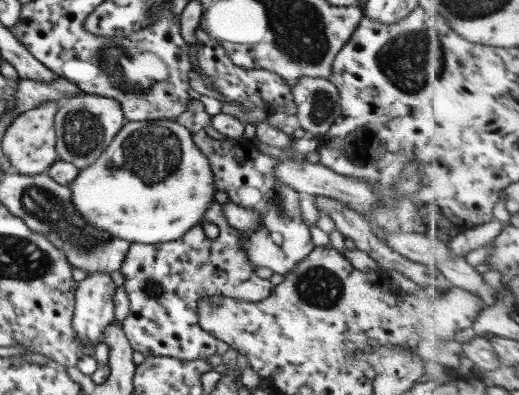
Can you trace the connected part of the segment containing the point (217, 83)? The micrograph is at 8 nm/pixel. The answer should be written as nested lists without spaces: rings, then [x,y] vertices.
[[[200,27],[196,28],[196,60],[199,64],[200,79],[206,88],[215,90],[224,98],[240,104],[244,111],[264,109],[268,115],[286,113],[288,116],[298,116],[298,107],[291,93],[292,88],[280,75],[266,69],[248,70],[238,67],[232,63],[228,52],[220,46],[220,43]]]

